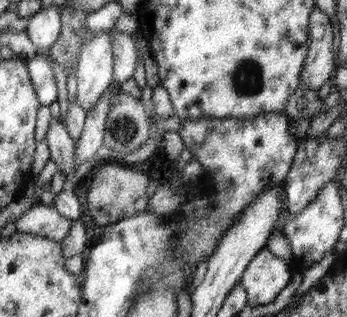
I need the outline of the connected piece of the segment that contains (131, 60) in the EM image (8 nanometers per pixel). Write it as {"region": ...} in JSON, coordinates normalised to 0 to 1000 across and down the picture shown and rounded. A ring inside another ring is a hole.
{"region":[[[334,88],[317,95],[331,139],[329,246],[334,262],[357,262],[386,243],[398,208],[398,177],[386,123],[369,107],[354,107]]]}

